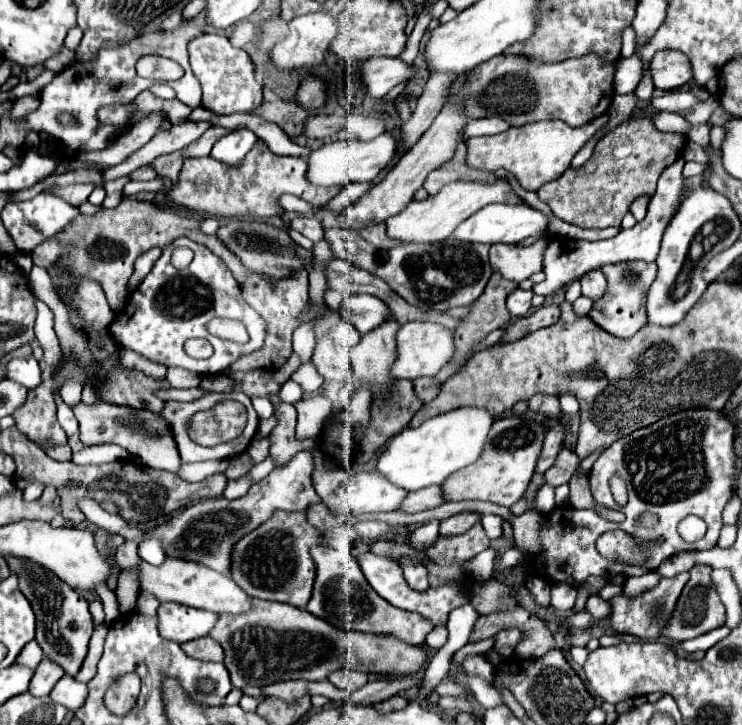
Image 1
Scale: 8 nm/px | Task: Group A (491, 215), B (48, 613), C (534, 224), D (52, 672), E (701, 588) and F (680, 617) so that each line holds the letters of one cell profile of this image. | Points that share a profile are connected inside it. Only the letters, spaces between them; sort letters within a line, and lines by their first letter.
A C
B
D
E F

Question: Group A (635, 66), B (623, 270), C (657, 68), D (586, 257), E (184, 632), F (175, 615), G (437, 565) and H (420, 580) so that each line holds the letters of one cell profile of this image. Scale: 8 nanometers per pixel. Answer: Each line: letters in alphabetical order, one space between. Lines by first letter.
A
B
C
D
E F
G
H

